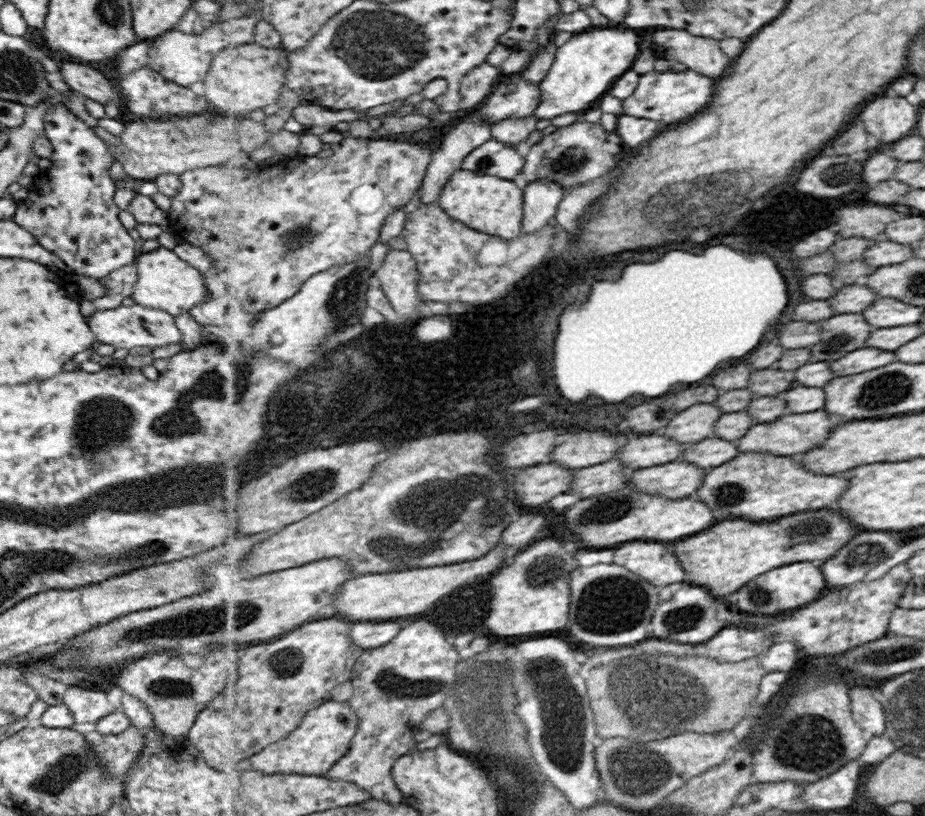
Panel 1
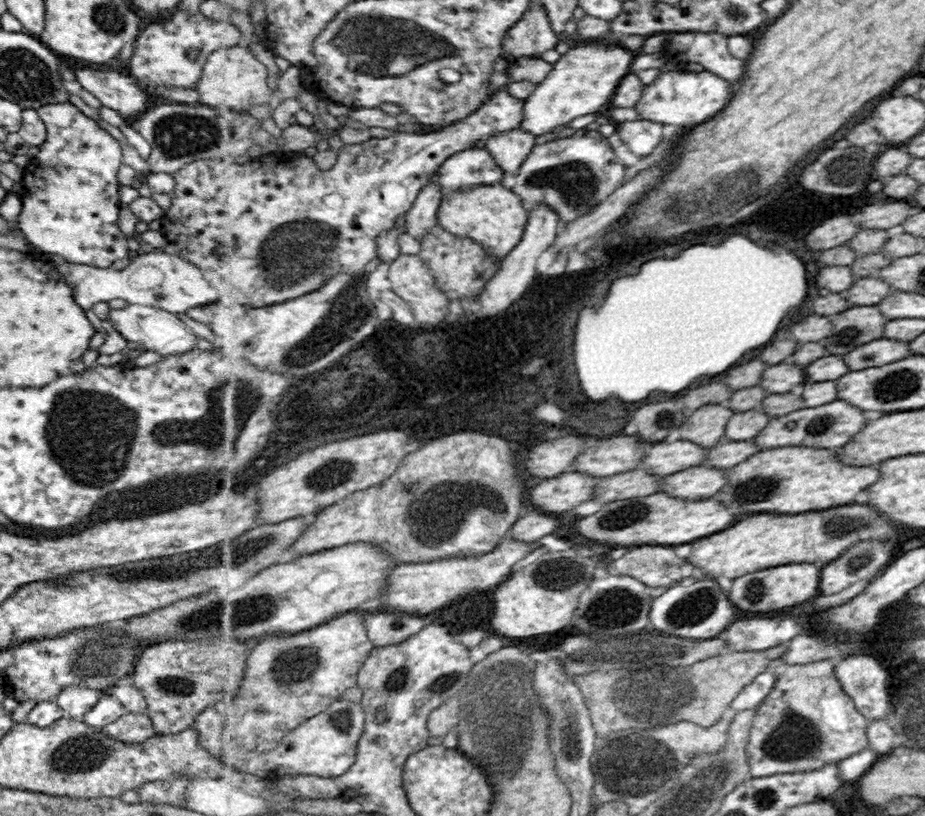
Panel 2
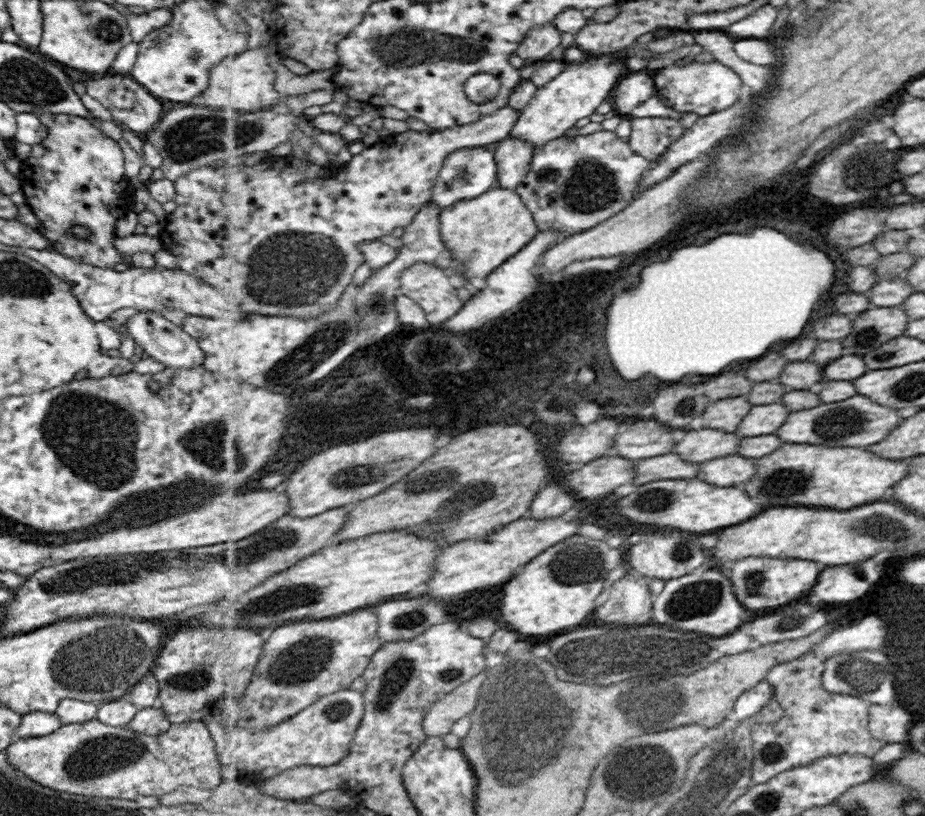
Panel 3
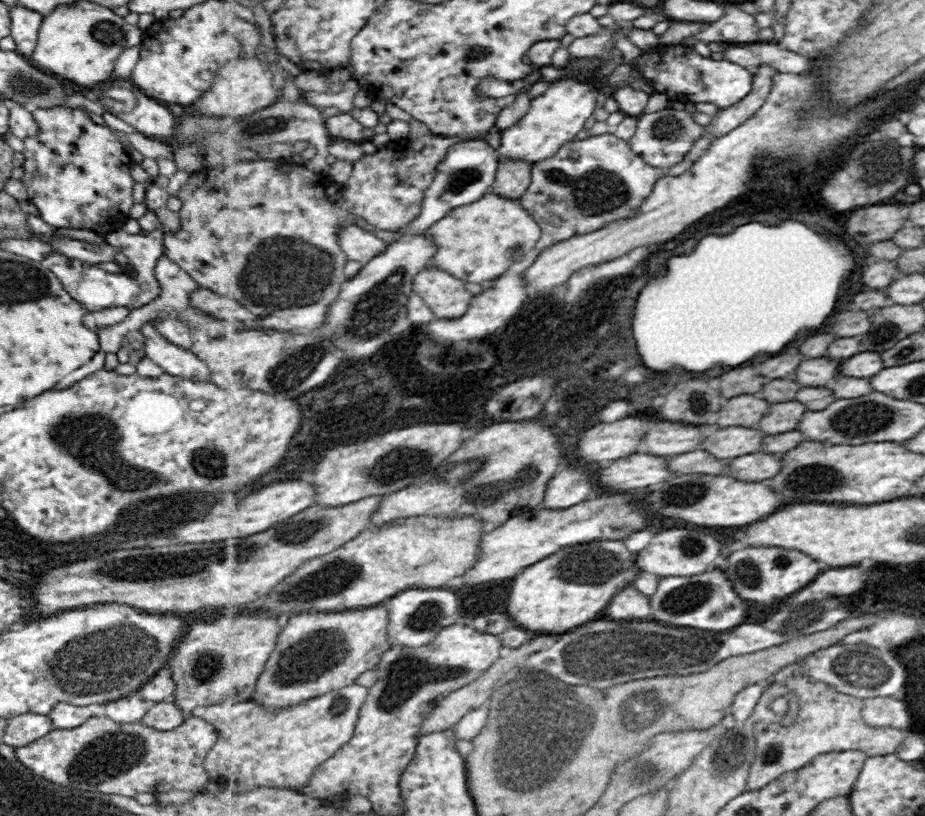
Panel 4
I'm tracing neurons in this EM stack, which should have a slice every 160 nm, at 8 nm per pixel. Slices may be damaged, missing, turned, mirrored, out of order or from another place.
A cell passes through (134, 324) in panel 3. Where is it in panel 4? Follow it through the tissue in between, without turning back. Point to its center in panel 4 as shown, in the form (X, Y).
(175, 360)

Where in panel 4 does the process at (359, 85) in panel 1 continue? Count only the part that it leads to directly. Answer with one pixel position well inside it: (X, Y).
(427, 59)

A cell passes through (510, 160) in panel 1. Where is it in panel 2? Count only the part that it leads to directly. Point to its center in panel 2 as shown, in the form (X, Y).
(477, 167)

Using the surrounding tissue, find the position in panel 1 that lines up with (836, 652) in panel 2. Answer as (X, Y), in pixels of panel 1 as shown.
(838, 654)

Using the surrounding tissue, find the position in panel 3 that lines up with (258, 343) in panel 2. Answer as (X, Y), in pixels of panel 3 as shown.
(255, 349)

